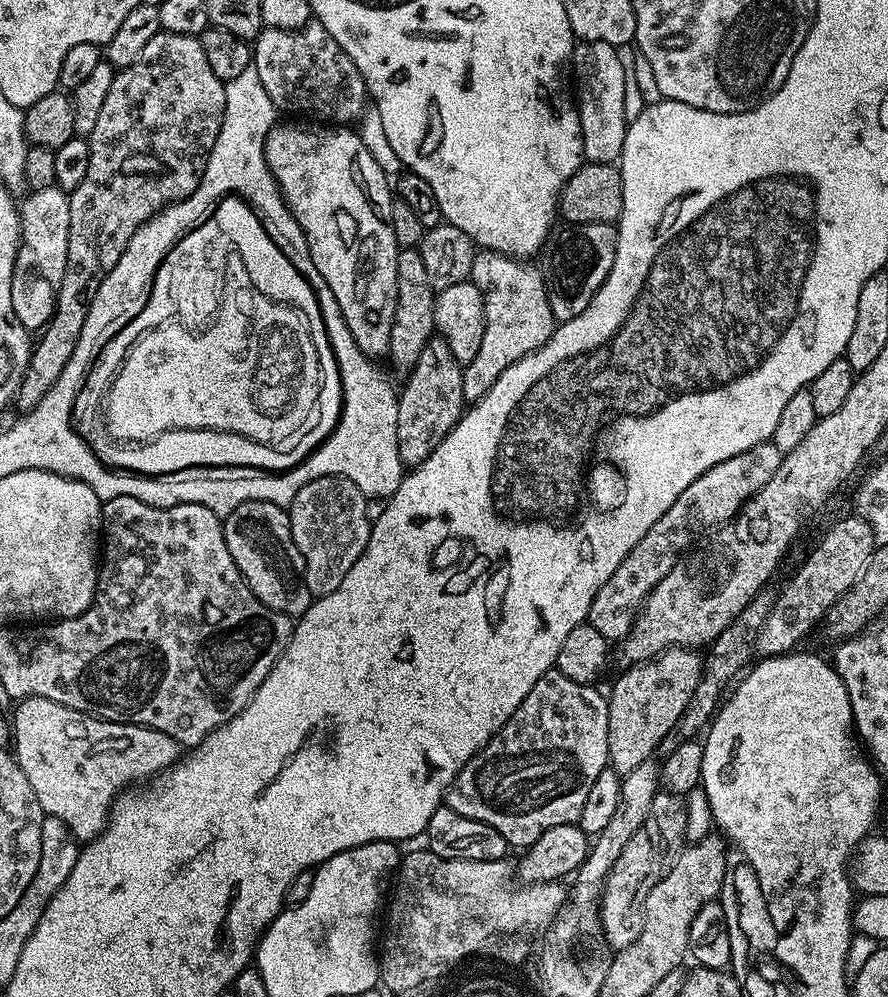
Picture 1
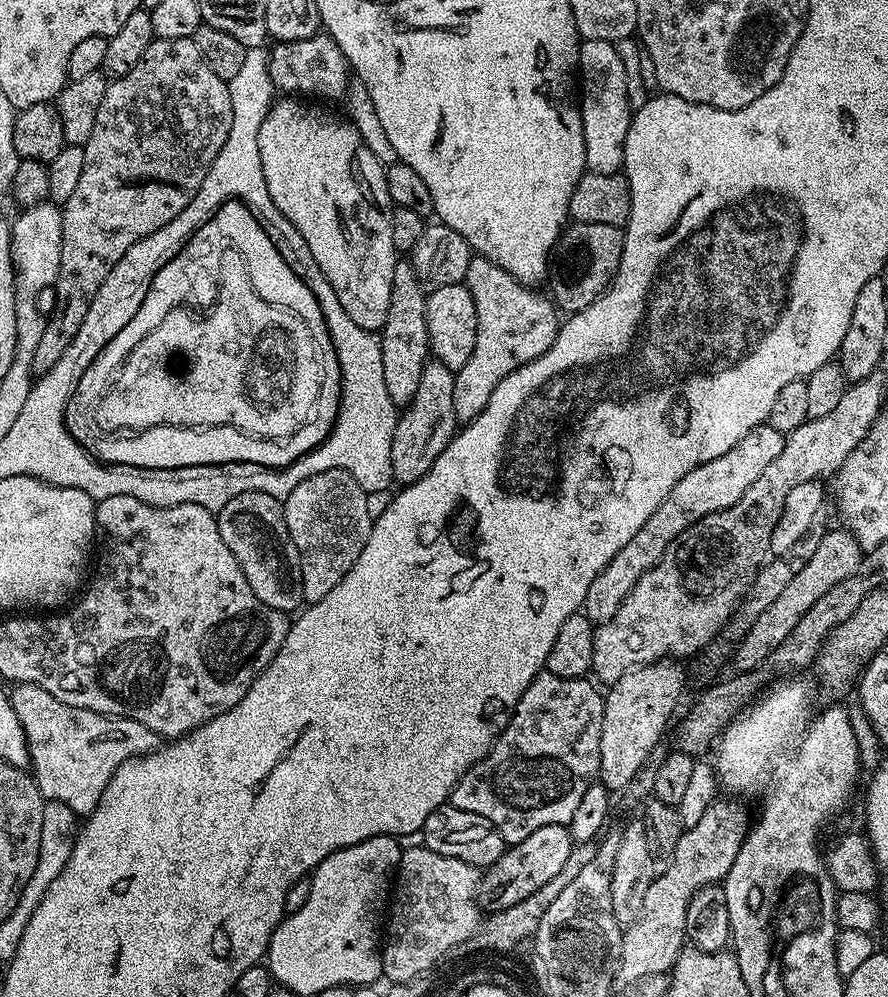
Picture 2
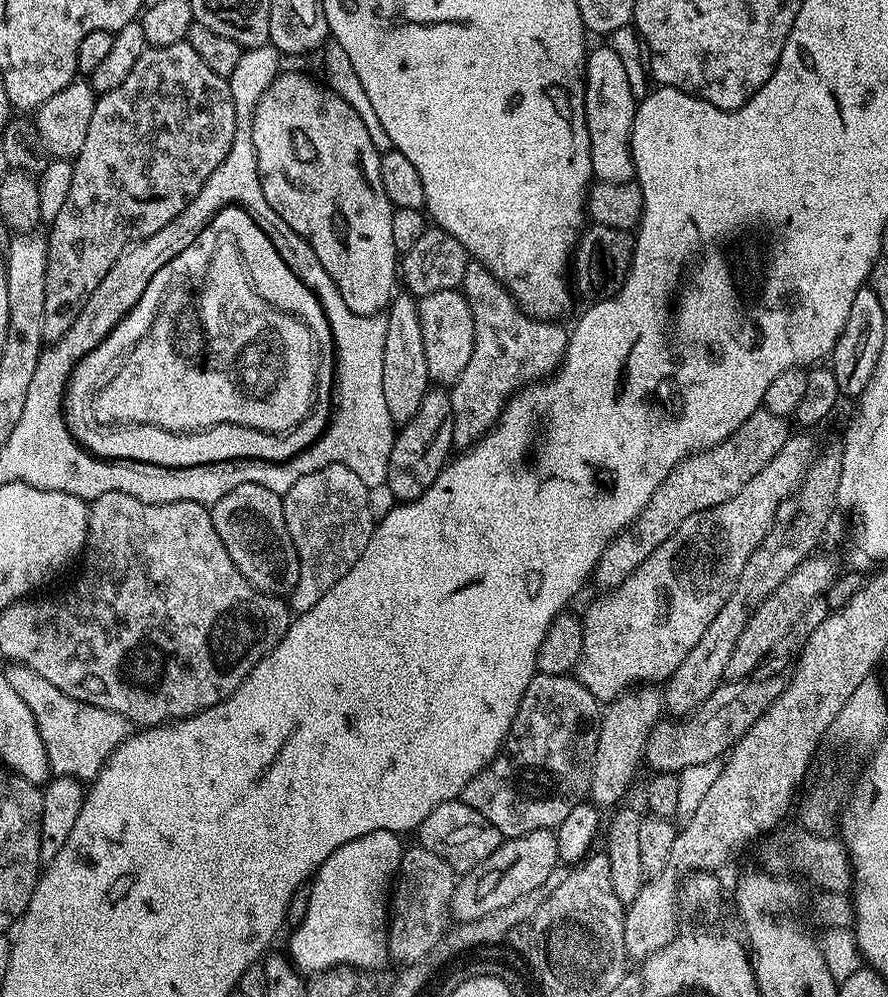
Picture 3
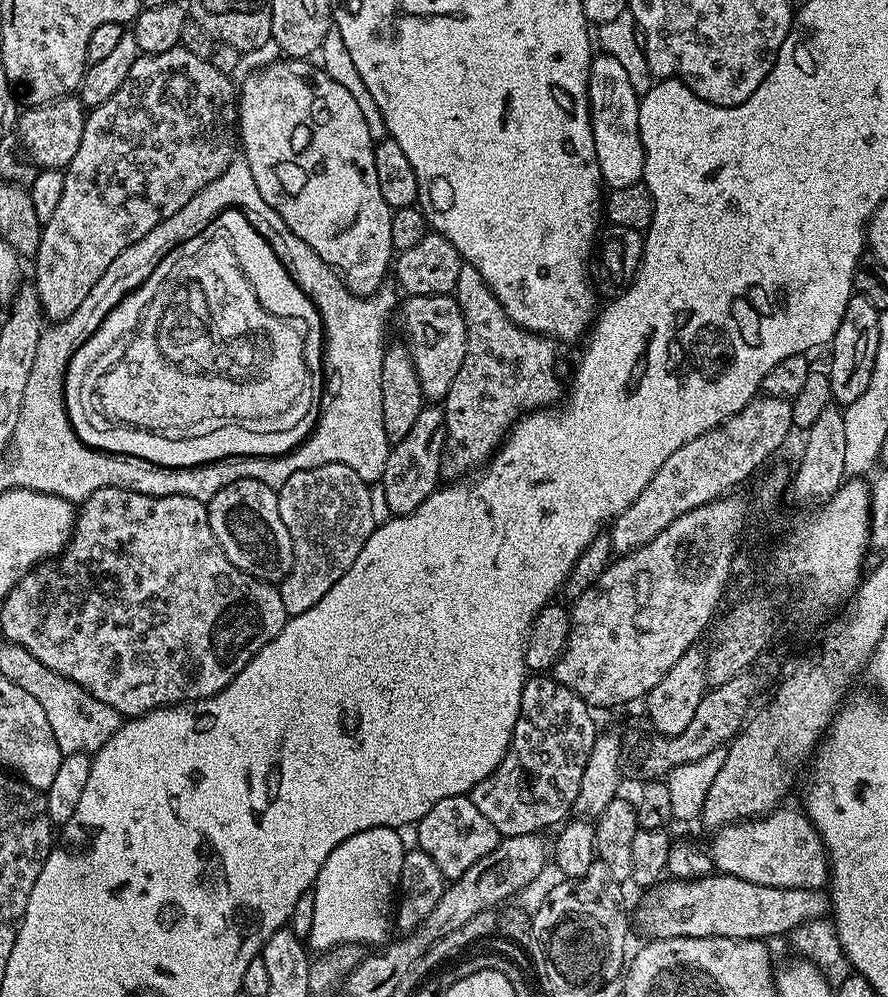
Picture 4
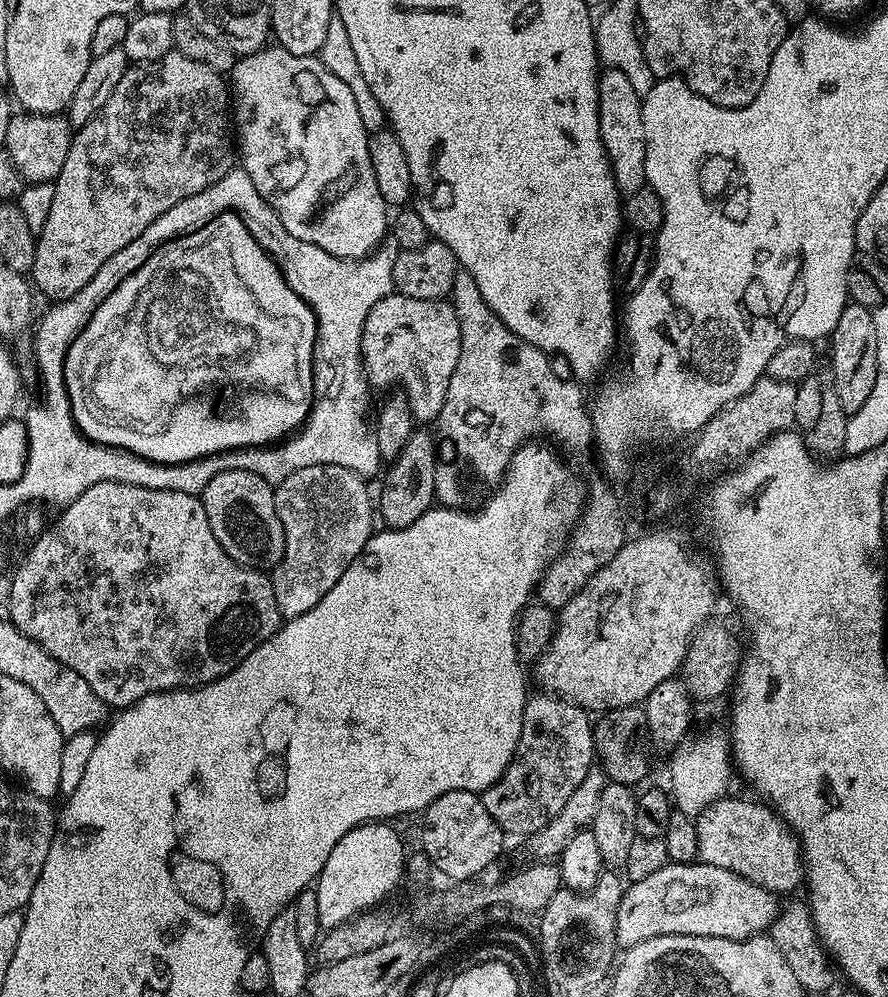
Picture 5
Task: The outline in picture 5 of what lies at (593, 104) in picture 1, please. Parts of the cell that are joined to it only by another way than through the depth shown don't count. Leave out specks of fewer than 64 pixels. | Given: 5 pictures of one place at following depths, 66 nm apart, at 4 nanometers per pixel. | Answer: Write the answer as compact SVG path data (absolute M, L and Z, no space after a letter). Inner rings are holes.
M605 67L599 73L596 81L598 86L598 130L602 138L602 146L608 155L608 161L612 163L612 177L618 186L618 190L625 197L642 190L648 182L646 178L646 130L642 122L641 96L634 92L633 85L621 70Z

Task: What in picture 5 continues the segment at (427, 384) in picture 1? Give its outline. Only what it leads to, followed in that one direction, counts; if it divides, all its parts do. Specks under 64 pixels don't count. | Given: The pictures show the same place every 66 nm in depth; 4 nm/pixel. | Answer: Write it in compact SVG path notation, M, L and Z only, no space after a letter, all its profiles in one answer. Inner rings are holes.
M413 431L410 442L406 442L406 446L402 448L402 454L398 454L398 458L391 461L387 468L382 476L384 485L378 509L388 528L405 528L418 522L418 518L422 518L422 514L426 514L426 510L433 507L436 500L436 487L434 486L435 435L431 431ZM387 468L388 473L386 473Z

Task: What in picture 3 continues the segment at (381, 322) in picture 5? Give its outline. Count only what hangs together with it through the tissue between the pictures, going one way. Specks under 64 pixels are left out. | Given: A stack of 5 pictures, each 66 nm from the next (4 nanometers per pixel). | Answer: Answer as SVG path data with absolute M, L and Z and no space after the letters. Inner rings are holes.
M454 288L419 297L418 303L429 381L440 386L451 386L460 377L462 370L466 370L470 354L474 354L474 318L470 314L470 306L463 291Z

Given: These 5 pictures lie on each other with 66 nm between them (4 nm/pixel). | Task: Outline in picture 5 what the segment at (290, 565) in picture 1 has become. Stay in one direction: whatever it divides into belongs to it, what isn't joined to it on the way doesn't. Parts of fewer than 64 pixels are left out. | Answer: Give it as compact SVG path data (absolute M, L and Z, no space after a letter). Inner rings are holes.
M229 466L222 470L222 474L216 474L206 482L202 493L206 518L210 518L210 530L214 530L214 538L238 562L247 568L259 568L261 570L272 570L283 558L284 532L282 522L279 521L278 510L275 509L275 494L273 485L263 480L258 474L254 474L249 468L238 468Z

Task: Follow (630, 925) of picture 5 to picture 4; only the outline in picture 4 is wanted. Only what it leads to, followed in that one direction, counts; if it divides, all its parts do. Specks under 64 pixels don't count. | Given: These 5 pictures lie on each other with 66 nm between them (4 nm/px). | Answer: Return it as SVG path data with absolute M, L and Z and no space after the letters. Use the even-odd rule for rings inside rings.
M711 874L696 880L665 879L647 889L640 900L640 909L635 909L634 920L657 940L666 938L706 938L707 936L725 936L735 940L764 940L768 936L787 937L806 920L823 920L830 912L830 896L827 891L810 888L771 888L758 886L754 882L739 880L733 876Z

